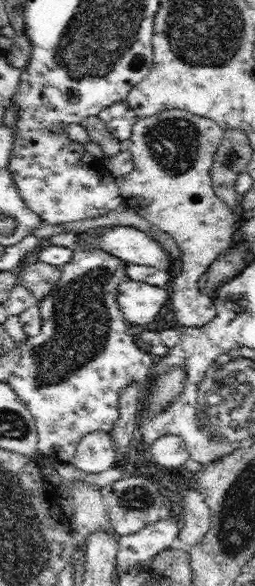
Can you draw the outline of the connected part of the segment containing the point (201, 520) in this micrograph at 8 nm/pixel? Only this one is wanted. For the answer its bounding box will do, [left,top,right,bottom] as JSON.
[178,489,210,546]

